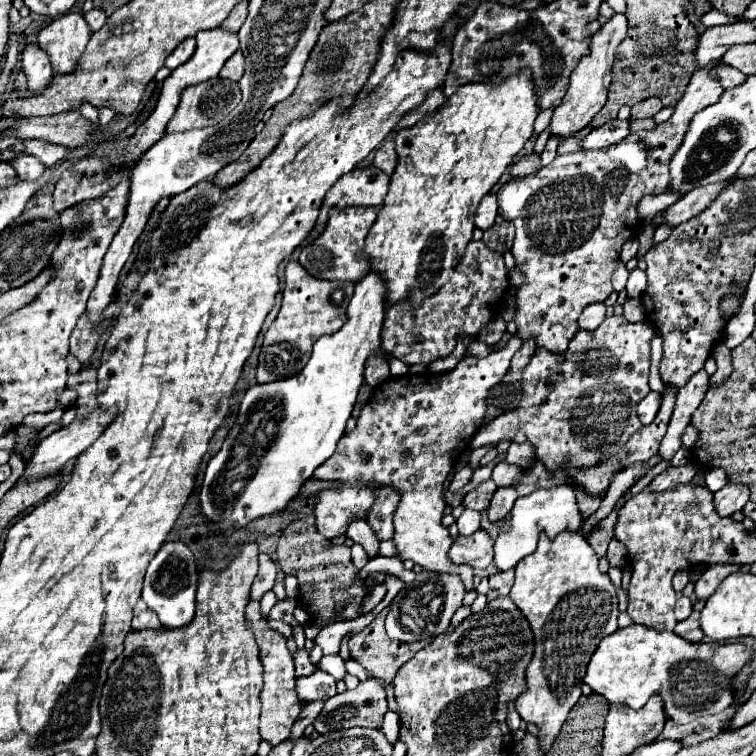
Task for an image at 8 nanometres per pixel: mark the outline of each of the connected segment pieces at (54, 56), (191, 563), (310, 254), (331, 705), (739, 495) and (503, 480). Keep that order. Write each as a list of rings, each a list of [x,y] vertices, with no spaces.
[[[65,13],[39,33],[39,45],[49,53],[57,73],[71,73],[75,69],[89,39],[91,31],[81,13]]]
[[[165,543],[147,567],[143,583],[143,601],[153,609],[167,629],[187,627],[195,617],[195,591],[197,591],[197,567],[193,553],[183,543]]]
[[[347,207],[347,209],[331,209],[325,231],[311,243],[301,249],[299,263],[317,279],[327,281],[361,281],[361,275],[369,271],[369,259],[365,257],[363,243],[365,237],[375,223],[379,207]]]
[[[367,679],[363,683],[359,683],[359,687],[355,689],[347,689],[341,695],[331,697],[329,701],[325,701],[325,707],[321,711],[321,715],[315,719],[315,731],[317,733],[327,733],[327,731],[337,731],[337,729],[349,729],[349,727],[381,727],[383,725],[383,717],[387,713],[387,693],[385,693],[385,685],[379,679]]]
[[[727,483],[715,493],[715,509],[721,517],[729,517],[735,511],[741,511],[749,501],[749,487],[743,483]]]
[[[499,463],[495,469],[493,469],[493,475],[491,475],[491,479],[495,481],[495,485],[497,487],[509,487],[509,485],[513,485],[513,483],[517,483],[521,477],[519,475],[523,475],[523,469],[521,467],[517,467],[517,465],[509,465],[509,463]]]

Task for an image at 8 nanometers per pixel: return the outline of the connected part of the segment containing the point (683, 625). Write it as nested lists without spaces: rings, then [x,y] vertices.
[[[693,611],[685,621],[677,623],[675,627],[675,633],[685,637],[687,641],[703,641],[705,639],[705,633],[701,631],[701,625],[699,625],[699,611]]]

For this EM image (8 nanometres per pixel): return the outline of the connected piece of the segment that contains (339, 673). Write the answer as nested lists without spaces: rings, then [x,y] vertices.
[[[323,657],[321,661],[319,661],[321,665],[321,669],[325,669],[325,671],[329,671],[335,679],[343,679],[345,677],[345,663],[343,663],[343,659],[341,657]]]

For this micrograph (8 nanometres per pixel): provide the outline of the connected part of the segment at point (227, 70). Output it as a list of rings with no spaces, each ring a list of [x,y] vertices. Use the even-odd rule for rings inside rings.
[[[237,51],[229,57],[229,61],[223,65],[219,77],[223,79],[231,79],[231,81],[239,81],[243,75],[243,53]]]

